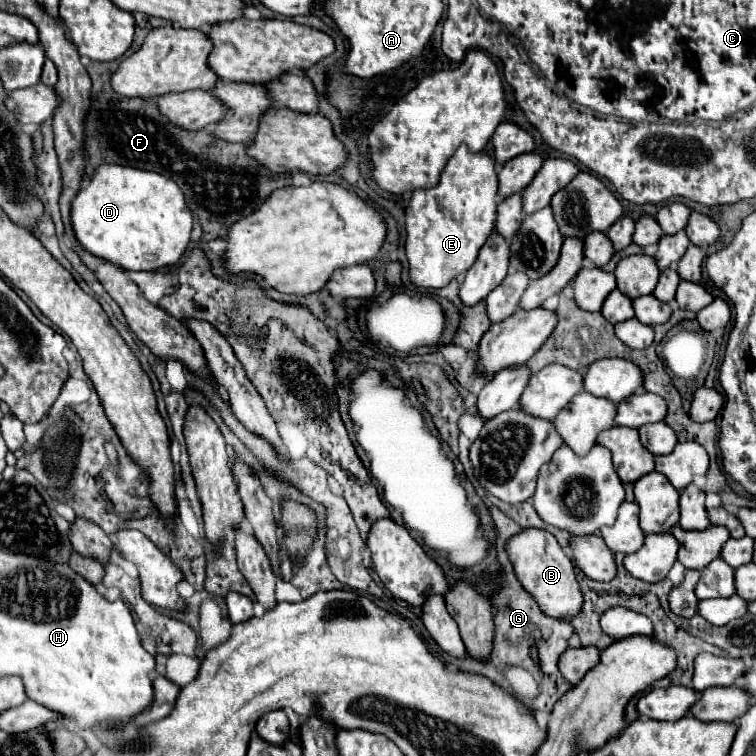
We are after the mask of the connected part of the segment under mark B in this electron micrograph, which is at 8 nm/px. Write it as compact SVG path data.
M523 529L523 533L515 535L509 541L507 551L511 555L509 559L515 567L519 581L535 597L543 613L555 619L573 617L579 613L579 607L583 605L583 597L581 597L579 583L573 573L573 563L551 533L543 529Z

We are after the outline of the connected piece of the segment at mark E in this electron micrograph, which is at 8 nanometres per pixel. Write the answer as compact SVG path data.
M459 147L445 165L437 187L417 189L405 207L409 281L415 287L441 289L451 279L467 273L495 229L497 201L495 161L485 153L471 153L467 147Z

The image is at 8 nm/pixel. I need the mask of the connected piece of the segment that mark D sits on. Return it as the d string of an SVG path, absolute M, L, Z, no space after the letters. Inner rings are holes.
M103 165L73 199L71 225L75 239L91 255L127 271L159 271L177 265L185 253L193 213L171 179L133 167Z

